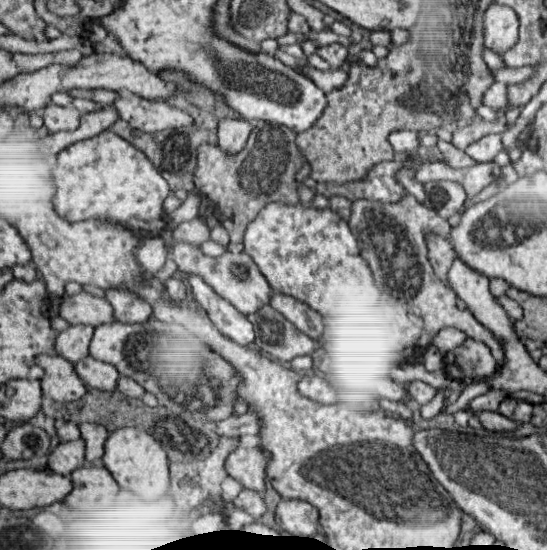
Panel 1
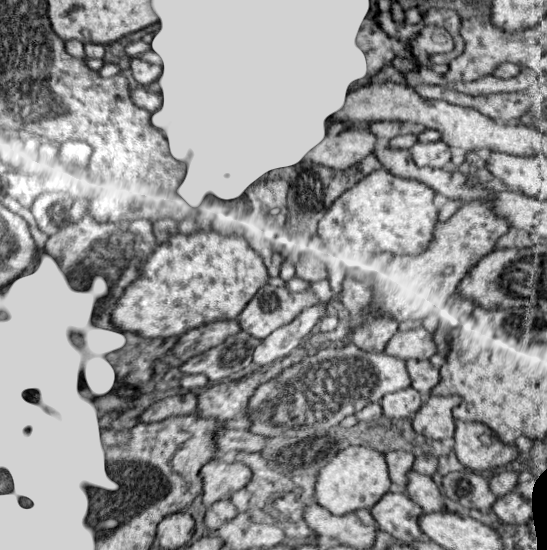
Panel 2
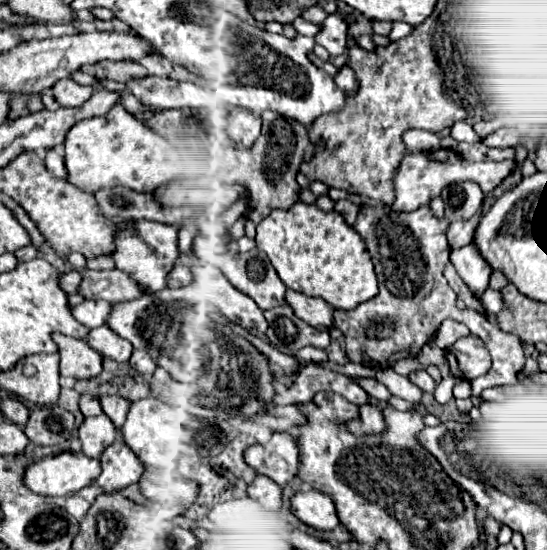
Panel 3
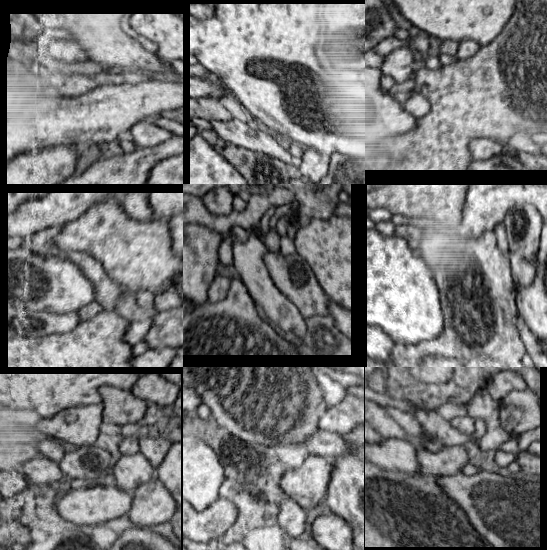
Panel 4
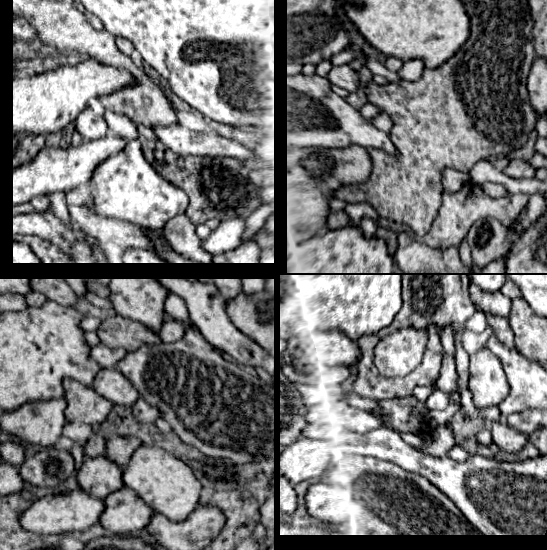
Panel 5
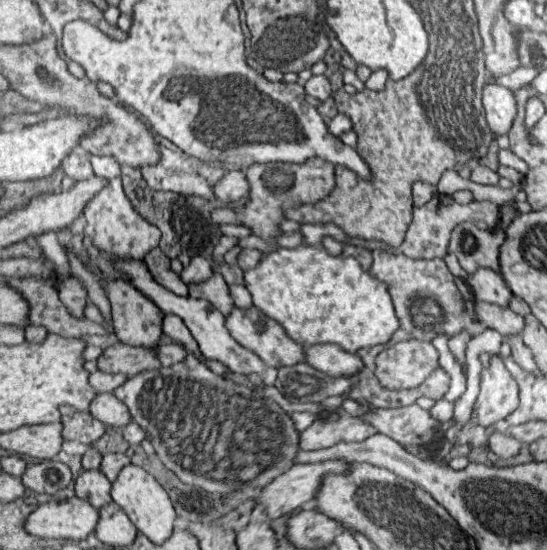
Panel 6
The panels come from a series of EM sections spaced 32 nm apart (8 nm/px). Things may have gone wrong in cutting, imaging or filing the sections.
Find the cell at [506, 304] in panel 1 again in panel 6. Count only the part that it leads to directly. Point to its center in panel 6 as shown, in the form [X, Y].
[504, 321]

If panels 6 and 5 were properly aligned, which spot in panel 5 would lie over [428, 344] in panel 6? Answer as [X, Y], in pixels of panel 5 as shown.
[422, 328]

